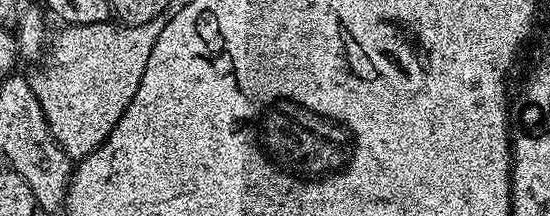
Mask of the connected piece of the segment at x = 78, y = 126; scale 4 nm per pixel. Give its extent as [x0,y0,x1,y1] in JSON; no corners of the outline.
[27,18,162,161]

